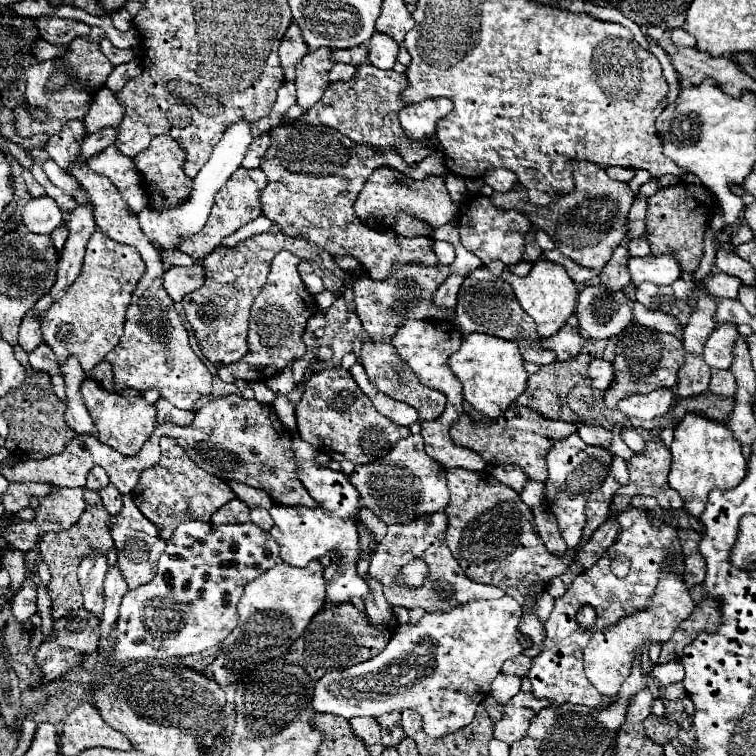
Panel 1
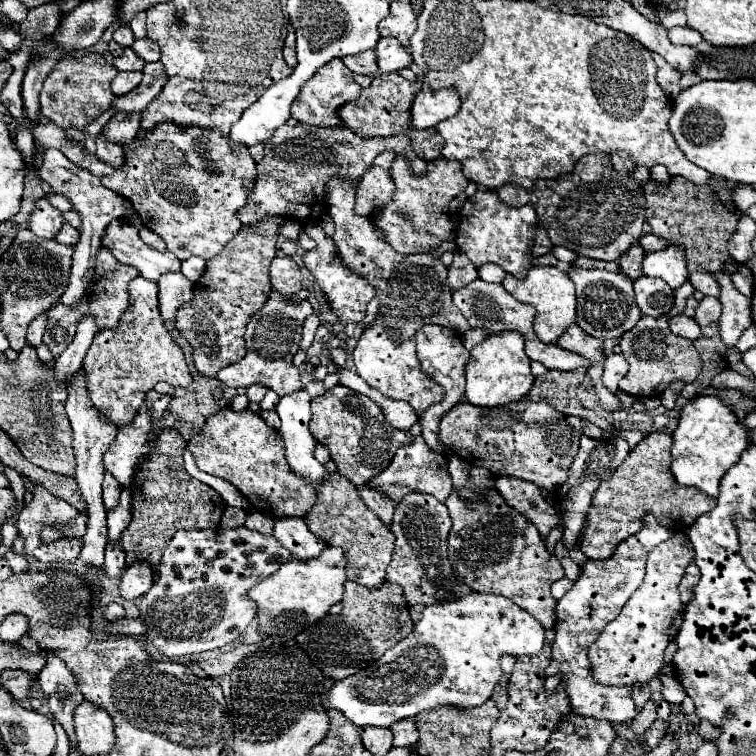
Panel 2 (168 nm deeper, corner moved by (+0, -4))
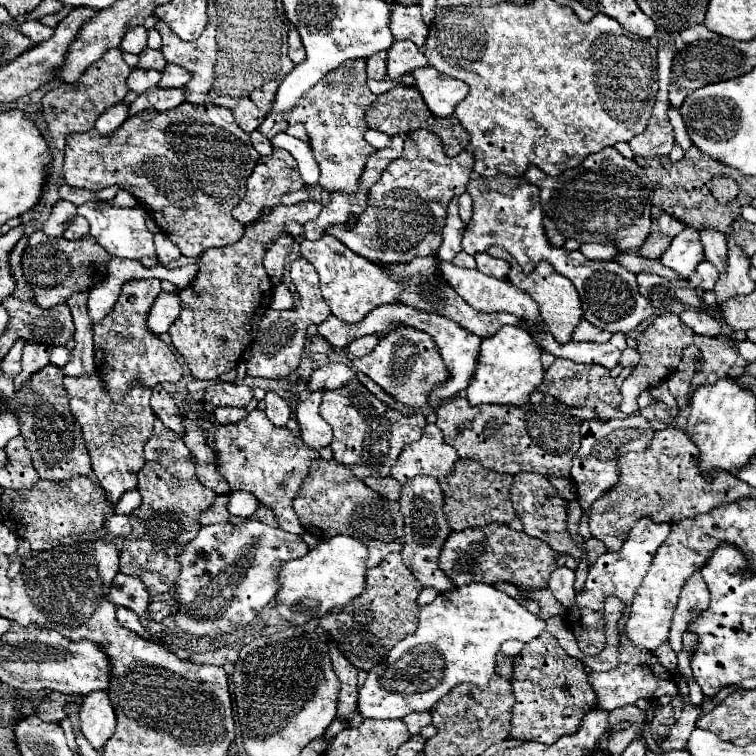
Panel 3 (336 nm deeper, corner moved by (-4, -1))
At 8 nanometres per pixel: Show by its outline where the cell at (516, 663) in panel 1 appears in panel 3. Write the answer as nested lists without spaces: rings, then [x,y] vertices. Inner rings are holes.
[[[543,632],[539,638],[527,642],[513,658],[511,686],[517,702],[513,706],[509,738],[533,740],[551,746],[561,736],[575,734],[579,730],[581,718],[597,706],[597,694],[589,684],[585,664],[577,658],[571,658],[549,632]]]

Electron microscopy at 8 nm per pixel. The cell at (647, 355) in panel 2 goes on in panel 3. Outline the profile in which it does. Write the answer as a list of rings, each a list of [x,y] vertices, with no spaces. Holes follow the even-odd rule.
[[[661,314],[655,318],[655,322],[651,322],[647,326],[647,330],[643,330],[639,334],[639,342],[637,342],[637,350],[641,354],[641,362],[633,368],[633,374],[629,378],[623,380],[621,384],[621,394],[623,394],[623,400],[619,404],[619,410],[627,416],[635,414],[639,408],[637,408],[637,396],[643,392],[643,390],[649,390],[653,386],[657,386],[661,380],[665,380],[671,370],[675,370],[675,366],[679,364],[679,358],[681,358],[681,352],[685,346],[693,344],[693,336],[695,332],[685,326],[681,322],[681,318],[677,314]]]

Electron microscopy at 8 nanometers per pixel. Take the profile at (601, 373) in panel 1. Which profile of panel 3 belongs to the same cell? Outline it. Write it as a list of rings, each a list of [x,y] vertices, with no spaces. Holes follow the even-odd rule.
[[[625,348],[623,350],[623,354],[621,354],[621,360],[619,360],[619,364],[625,368],[625,366],[635,366],[637,362],[639,362],[639,352],[635,350],[635,348]]]

